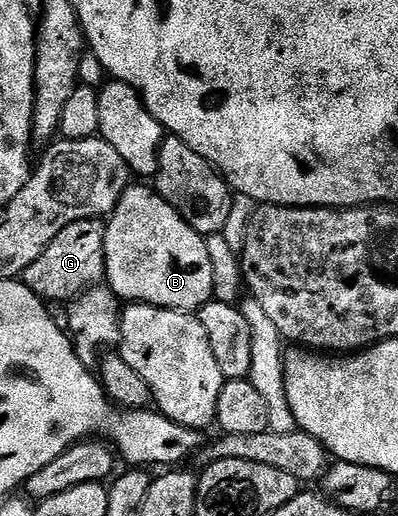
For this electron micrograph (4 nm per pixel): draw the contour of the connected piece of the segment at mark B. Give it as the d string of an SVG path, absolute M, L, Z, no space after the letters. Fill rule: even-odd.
M137 183L126 190L109 221L106 272L109 288L127 303L198 311L215 296L215 264L211 258L211 245L203 242L206 241L204 234L196 231L159 192L143 185L146 184Z

